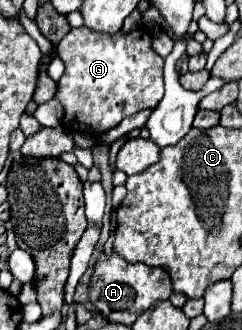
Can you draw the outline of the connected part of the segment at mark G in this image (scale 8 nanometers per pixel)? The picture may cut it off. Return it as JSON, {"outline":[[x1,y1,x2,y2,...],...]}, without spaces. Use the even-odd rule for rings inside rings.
{"outline":[[138,26,128,34,116,32,110,37,90,28,74,28,56,44,56,54,66,64,56,98,64,106,62,124,68,132,102,134,120,124,122,118,144,108,156,108,158,100,162,100,164,58,152,50,152,32,146,26]]}

